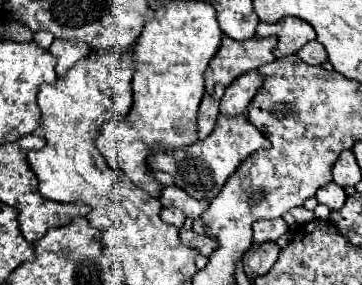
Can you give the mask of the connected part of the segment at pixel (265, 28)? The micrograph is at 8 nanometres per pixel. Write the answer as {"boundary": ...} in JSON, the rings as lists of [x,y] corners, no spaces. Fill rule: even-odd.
{"boundary":[[[287,16],[275,24],[261,22],[257,26],[257,38],[265,38],[265,36],[277,36],[277,40],[279,40],[277,50],[281,54],[275,54],[275,56],[281,58],[281,56],[295,54],[303,44],[315,40],[315,30],[305,20]]]}

